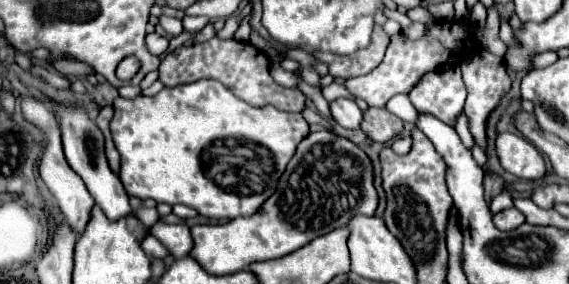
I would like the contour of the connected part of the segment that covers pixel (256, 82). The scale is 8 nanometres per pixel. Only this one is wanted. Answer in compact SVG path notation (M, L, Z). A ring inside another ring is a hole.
M212 37L206 43L198 43L198 45L182 45L178 47L174 53L168 53L160 67L160 81L166 87L176 87L182 83L190 83L190 81L198 81L200 77L208 77L208 79L216 79L220 81L224 87L228 87L238 99L246 101L252 107L266 107L272 105L280 111L302 111L306 105L306 97L302 95L302 91L298 89L288 89L278 85L272 75L270 75L270 61L266 57L264 51L256 49L250 43L240 43L234 39L220 39L220 37Z

